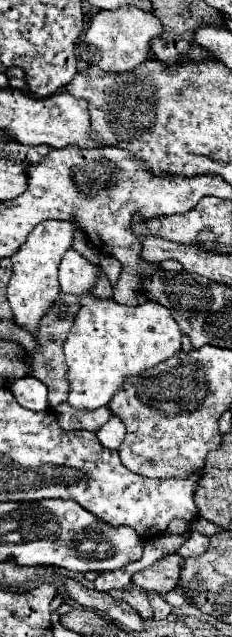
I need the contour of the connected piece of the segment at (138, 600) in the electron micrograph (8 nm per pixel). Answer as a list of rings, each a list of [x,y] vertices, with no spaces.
[[[132,587],[132,607],[140,613],[142,619],[152,619],[154,611],[150,609],[150,603],[146,599],[146,593],[142,593],[142,589]]]

